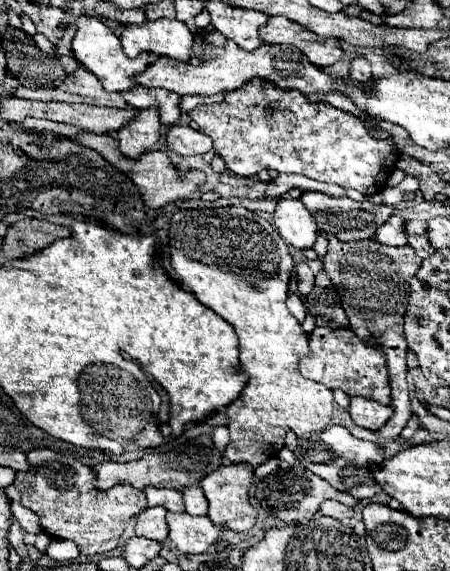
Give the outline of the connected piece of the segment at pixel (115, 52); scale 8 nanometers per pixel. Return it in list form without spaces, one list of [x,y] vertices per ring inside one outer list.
[[[79,16],[75,22],[75,28],[77,28],[77,34],[71,42],[71,52],[79,60],[79,64],[85,66],[85,70],[93,72],[101,80],[101,84],[107,92],[123,92],[123,90],[133,88],[135,86],[133,74],[145,70],[145,66],[149,64],[149,54],[139,54],[137,58],[127,58],[123,54],[121,40],[99,18]]]

